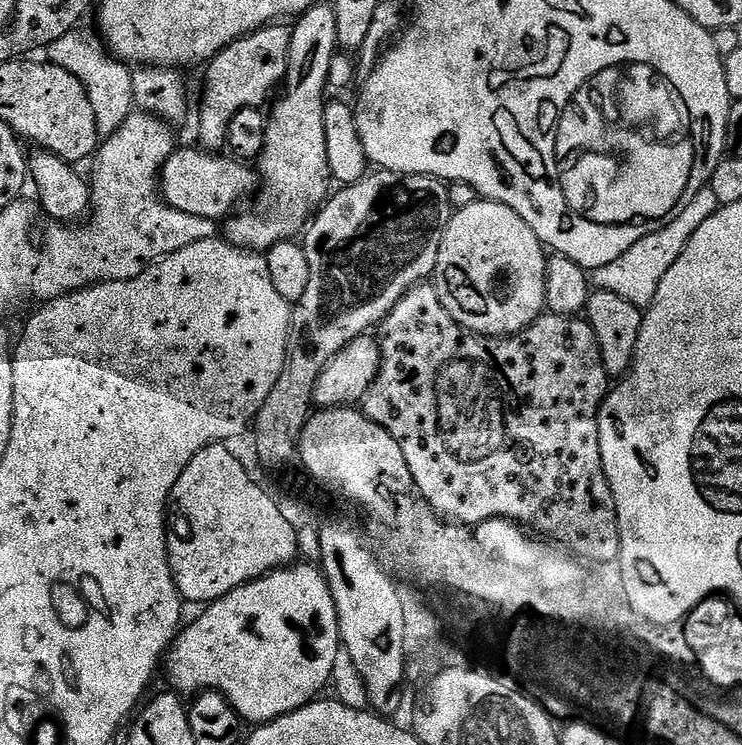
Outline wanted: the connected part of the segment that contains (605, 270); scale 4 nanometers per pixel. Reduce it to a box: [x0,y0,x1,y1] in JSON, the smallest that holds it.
[595,186,721,309]

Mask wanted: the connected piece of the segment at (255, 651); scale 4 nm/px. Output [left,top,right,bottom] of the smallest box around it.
[167,563,342,726]

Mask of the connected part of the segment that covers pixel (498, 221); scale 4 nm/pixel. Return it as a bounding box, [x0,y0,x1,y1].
[434,198,549,336]

